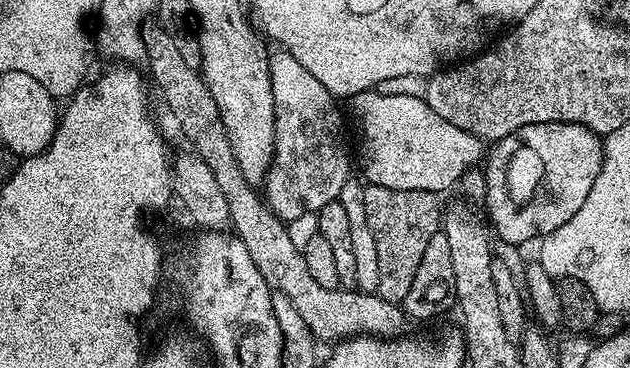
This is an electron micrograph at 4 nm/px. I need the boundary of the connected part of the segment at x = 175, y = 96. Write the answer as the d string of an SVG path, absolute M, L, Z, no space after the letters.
M157 21L143 23L142 34L147 54L145 67L151 70L150 82L159 86L172 117L179 122L184 137L191 142L188 143L190 150L199 155L209 169L213 169L213 177L217 177L217 186L225 197L225 205L229 205L230 226L245 249L249 249L249 257L253 257L253 263L272 292L279 294L280 291L288 299L286 302L293 308L294 314L318 342L320 339L323 343L334 345L364 333L402 332L399 330L405 324L405 316L400 304L385 301L377 293L364 293L358 289L326 291L317 285L317 281L313 281L302 250L297 246L297 239L295 243L294 237L287 232L290 231L288 224L278 219L264 200L255 196L256 188L245 181L237 165L237 157L233 157L221 113L217 113L217 101L213 101L213 93L209 93L202 74L184 62L172 38Z

